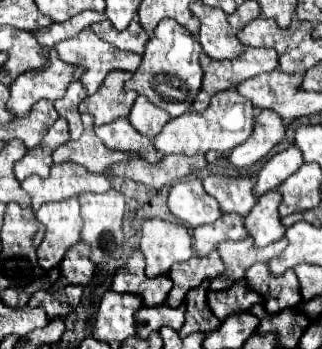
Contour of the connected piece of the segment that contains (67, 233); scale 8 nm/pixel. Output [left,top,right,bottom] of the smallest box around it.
[35,198,83,270]

